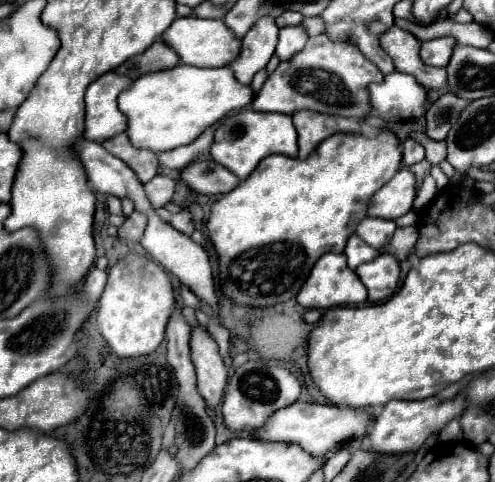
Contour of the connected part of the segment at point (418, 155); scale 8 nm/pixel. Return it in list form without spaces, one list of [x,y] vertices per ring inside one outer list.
[[[406,139],[402,143],[402,167],[410,167],[424,159],[424,147],[412,139]]]

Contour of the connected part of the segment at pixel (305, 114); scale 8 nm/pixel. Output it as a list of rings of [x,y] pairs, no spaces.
[[[298,111],[292,117],[294,127],[298,131],[298,147],[300,159],[306,159],[320,141],[336,133],[362,133],[360,123],[356,119],[338,117],[338,115],[324,115],[314,111]]]

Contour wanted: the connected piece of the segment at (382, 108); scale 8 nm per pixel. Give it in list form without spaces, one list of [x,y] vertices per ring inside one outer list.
[[[398,71],[386,75],[382,83],[372,83],[370,97],[374,109],[388,123],[420,119],[430,105],[426,89],[418,85],[412,75]]]

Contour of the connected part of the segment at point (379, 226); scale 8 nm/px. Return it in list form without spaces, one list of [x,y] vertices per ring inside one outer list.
[[[366,217],[364,221],[360,221],[360,225],[356,229],[356,235],[364,243],[372,245],[374,249],[380,249],[380,247],[384,247],[390,241],[394,231],[396,231],[396,223],[394,221],[382,219],[382,217]]]

